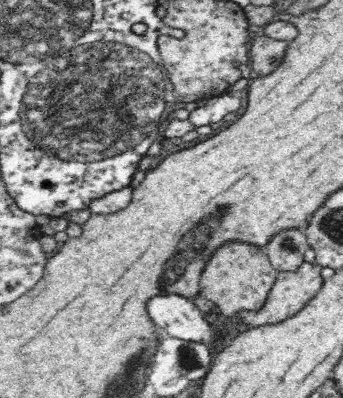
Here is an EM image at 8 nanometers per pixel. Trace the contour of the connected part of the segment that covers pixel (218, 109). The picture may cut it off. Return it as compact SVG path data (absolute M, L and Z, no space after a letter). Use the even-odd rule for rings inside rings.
M222 93L208 99L203 107L197 107L189 113L189 120L195 127L212 125L233 117L238 109L242 109L240 99L232 94Z

